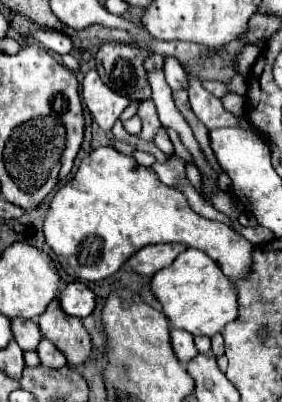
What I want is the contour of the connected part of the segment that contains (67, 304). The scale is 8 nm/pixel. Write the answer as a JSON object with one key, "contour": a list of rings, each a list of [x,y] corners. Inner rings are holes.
{"contour":[[[72,281],[66,285],[66,289],[58,295],[60,309],[64,309],[66,315],[72,317],[88,317],[96,305],[94,293],[80,281]]]}

